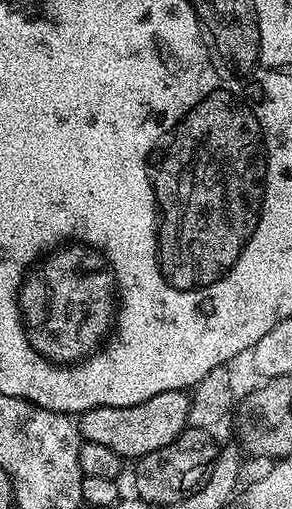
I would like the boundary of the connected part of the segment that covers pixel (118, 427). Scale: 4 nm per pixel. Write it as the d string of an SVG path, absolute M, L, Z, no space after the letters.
M167 390L135 406L99 406L80 413L77 429L81 432L82 441L99 442L99 446L107 446L107 450L115 450L115 454L133 462L151 454L151 450L171 446L181 431L189 427L189 398L188 391Z

